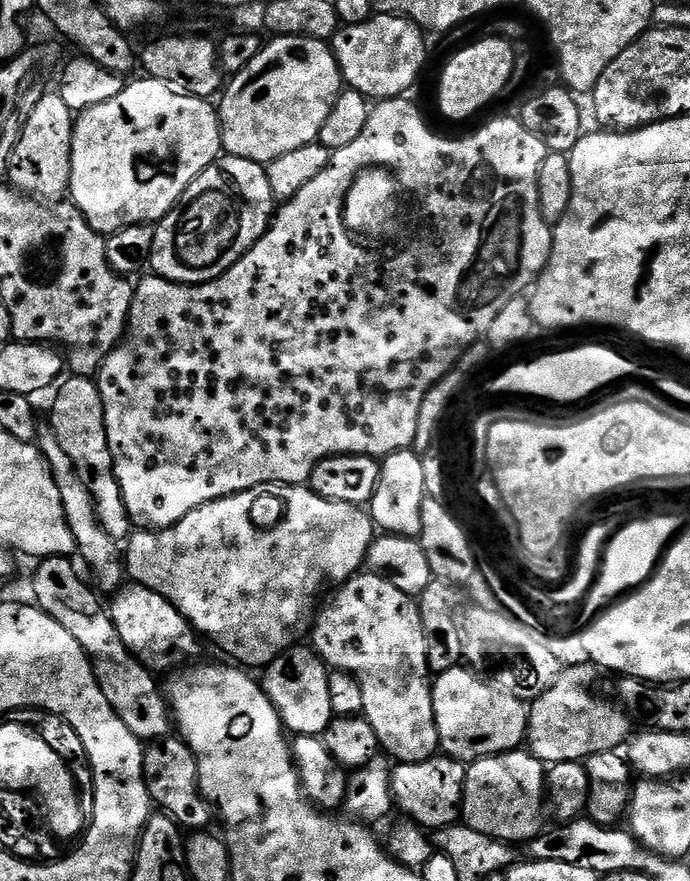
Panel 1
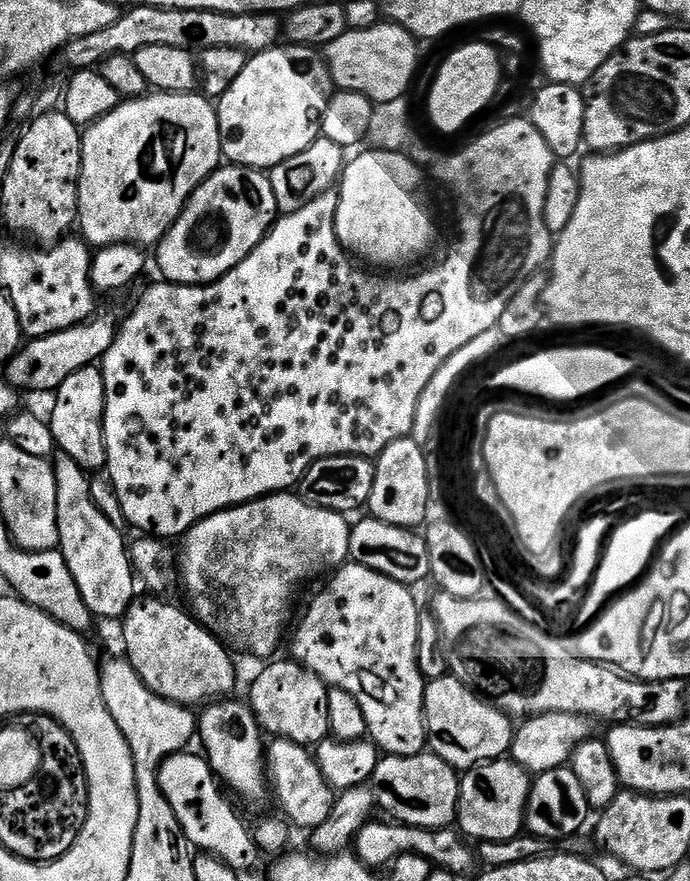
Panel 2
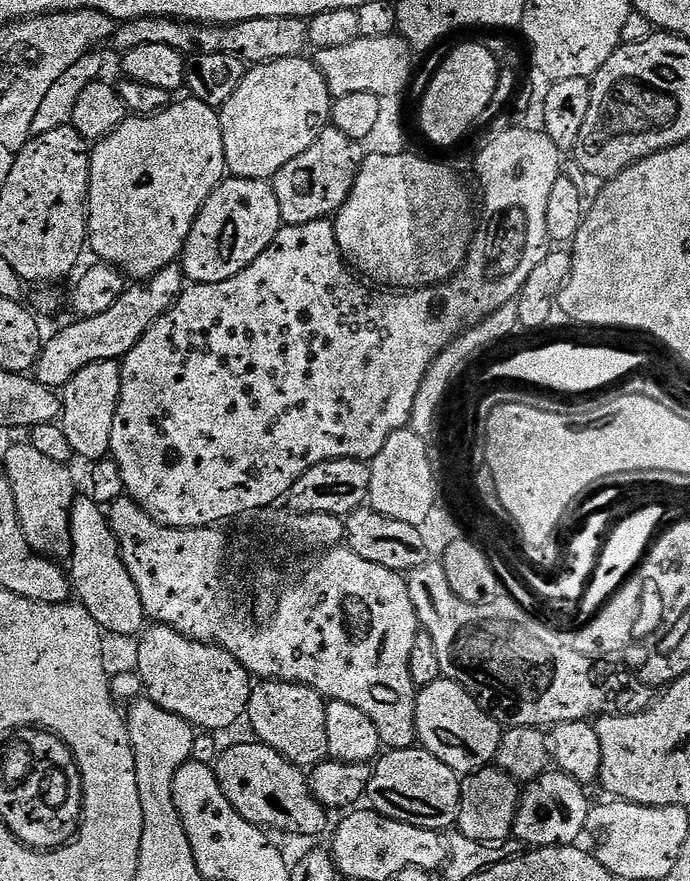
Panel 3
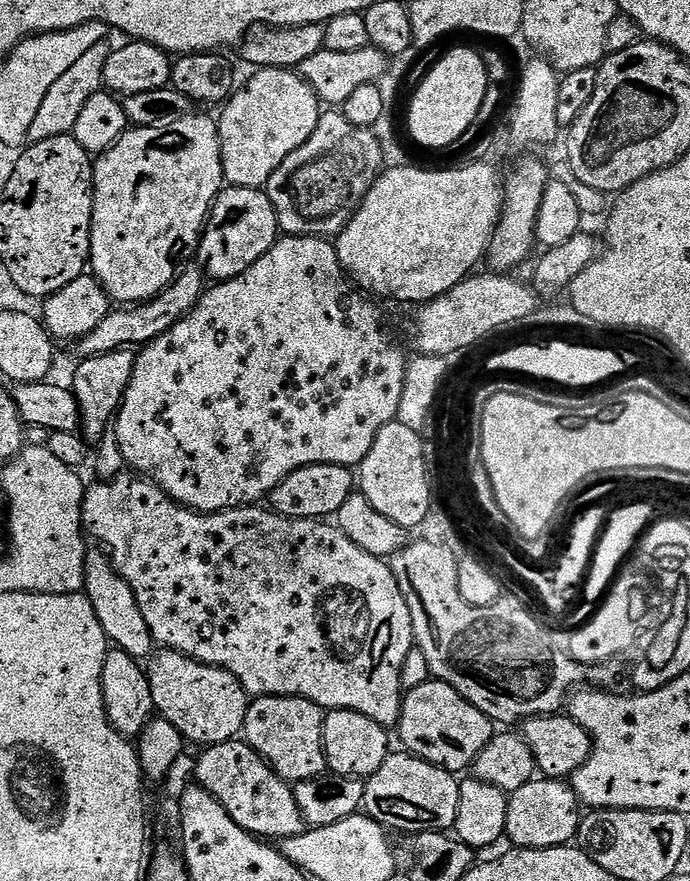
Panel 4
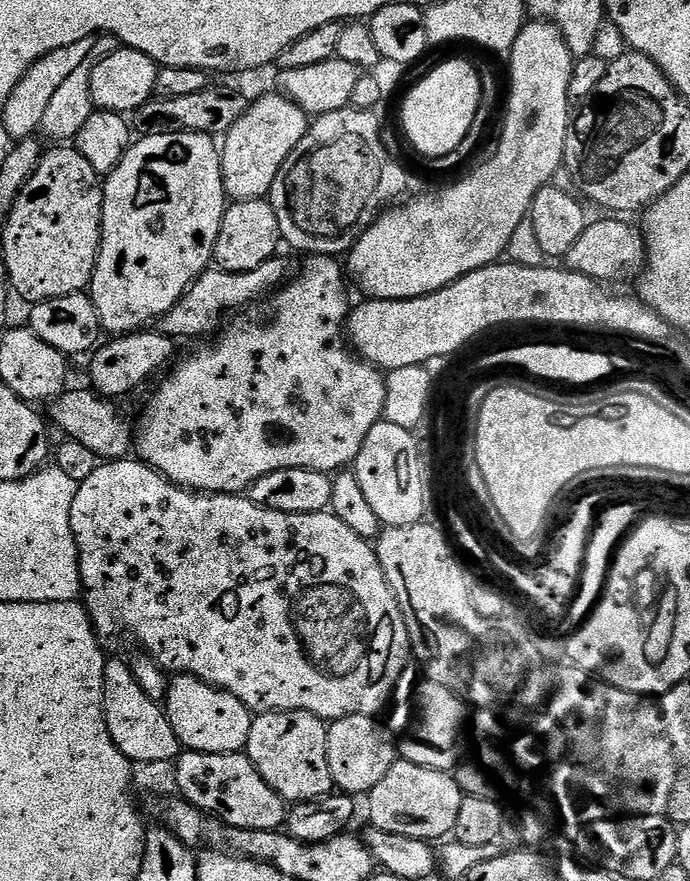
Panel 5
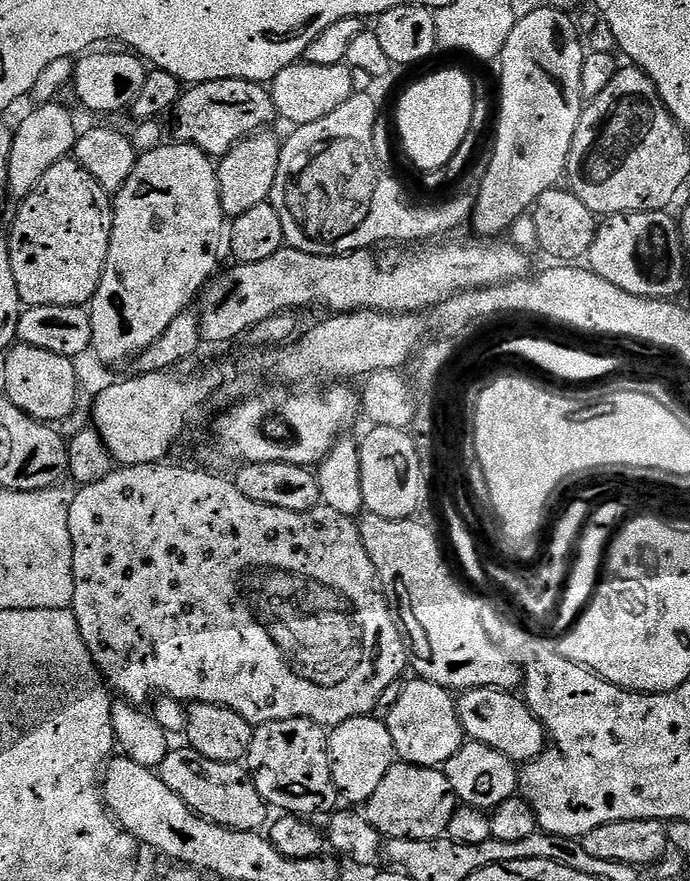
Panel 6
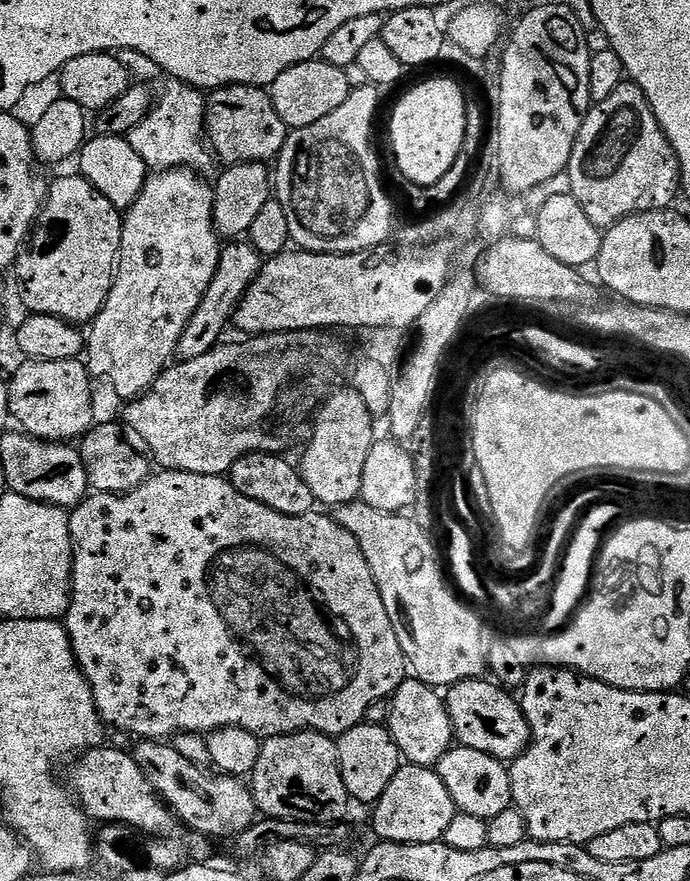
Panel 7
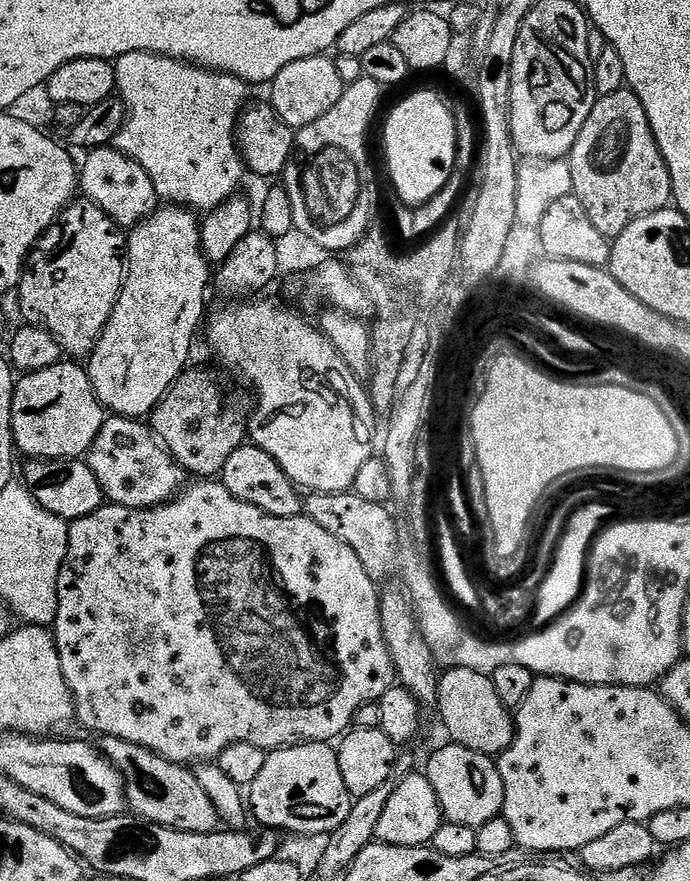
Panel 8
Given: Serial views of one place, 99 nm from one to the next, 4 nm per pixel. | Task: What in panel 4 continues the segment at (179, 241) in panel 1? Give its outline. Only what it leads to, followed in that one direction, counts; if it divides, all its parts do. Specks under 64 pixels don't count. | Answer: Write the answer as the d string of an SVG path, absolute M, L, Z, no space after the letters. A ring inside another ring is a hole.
M225 187L213 202L208 223L204 225L204 232L200 236L199 267L213 281L229 280L242 274L242 270L254 266L262 254L272 249L277 239L276 211L267 191Z

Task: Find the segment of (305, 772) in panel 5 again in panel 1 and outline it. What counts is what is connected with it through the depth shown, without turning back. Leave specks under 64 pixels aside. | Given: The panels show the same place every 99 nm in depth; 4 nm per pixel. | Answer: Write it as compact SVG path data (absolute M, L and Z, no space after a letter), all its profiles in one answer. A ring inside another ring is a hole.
M311 647L287 648L274 662L263 669L264 692L278 710L285 729L296 736L323 737L326 726L334 719L330 706L330 669Z

